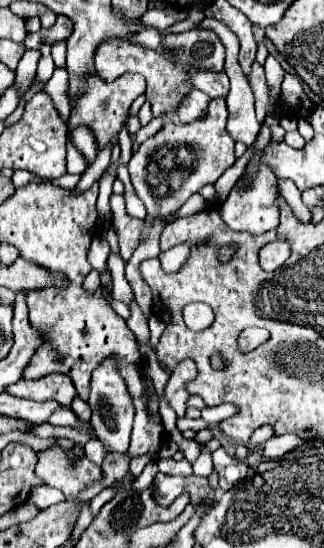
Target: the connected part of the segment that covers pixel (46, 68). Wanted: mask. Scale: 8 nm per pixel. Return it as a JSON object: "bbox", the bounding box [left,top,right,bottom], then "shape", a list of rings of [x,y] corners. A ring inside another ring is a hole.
{"bbox":[37,44,55,82],"shape":[[[43,44],[41,46],[41,60],[39,60],[39,66],[37,66],[37,80],[41,80],[41,82],[49,80],[53,70],[55,70],[55,64],[53,64],[53,58],[51,58],[51,46]]]}

